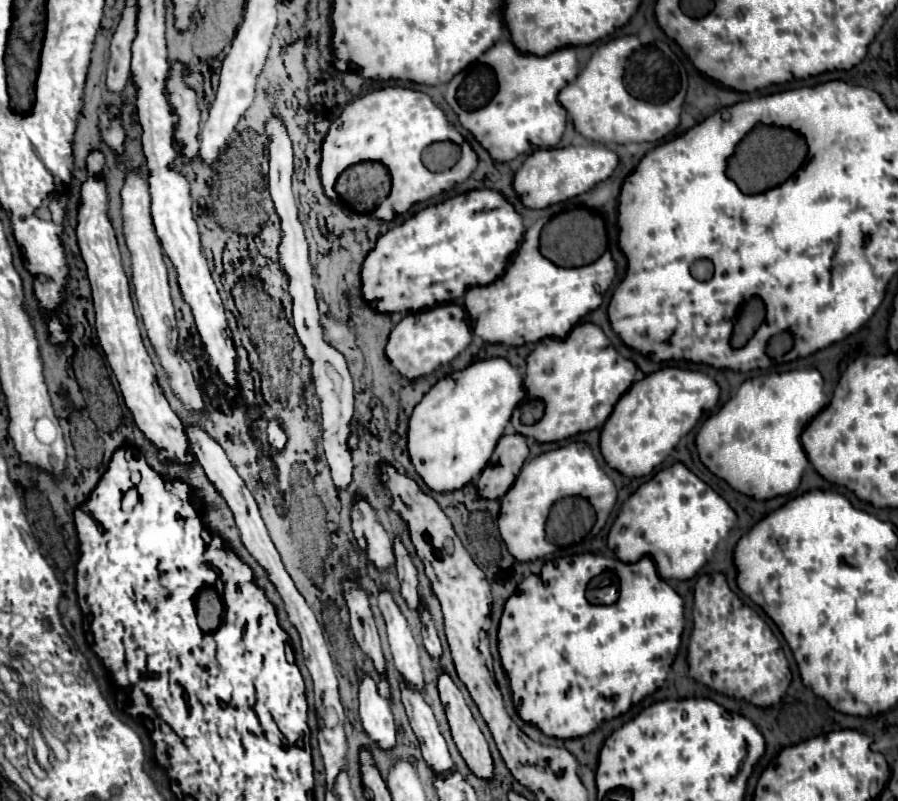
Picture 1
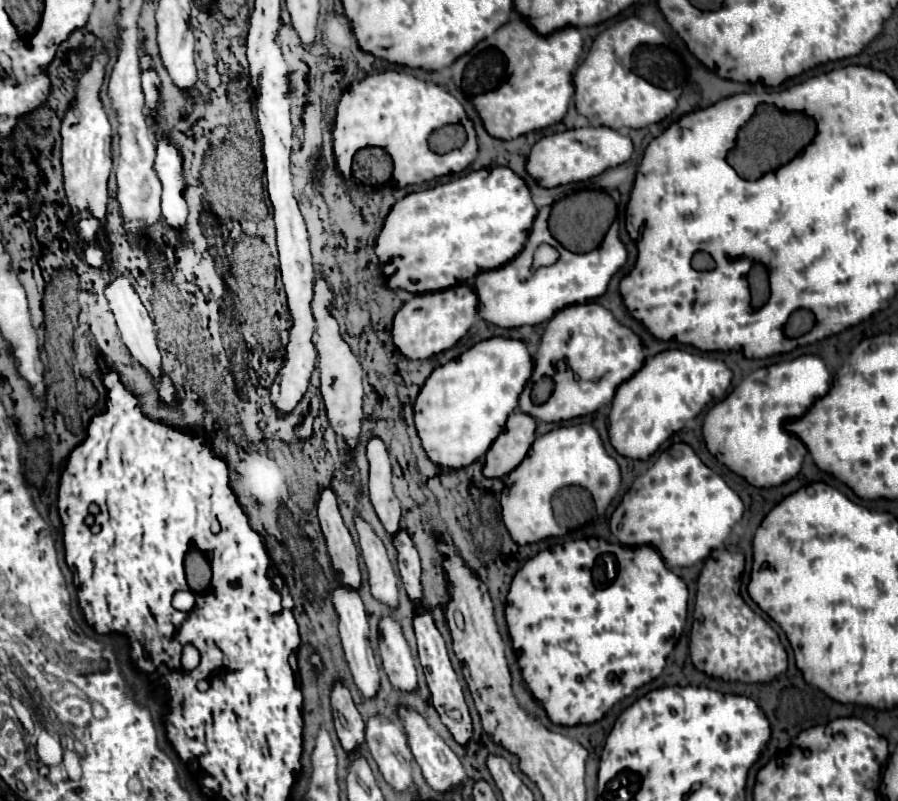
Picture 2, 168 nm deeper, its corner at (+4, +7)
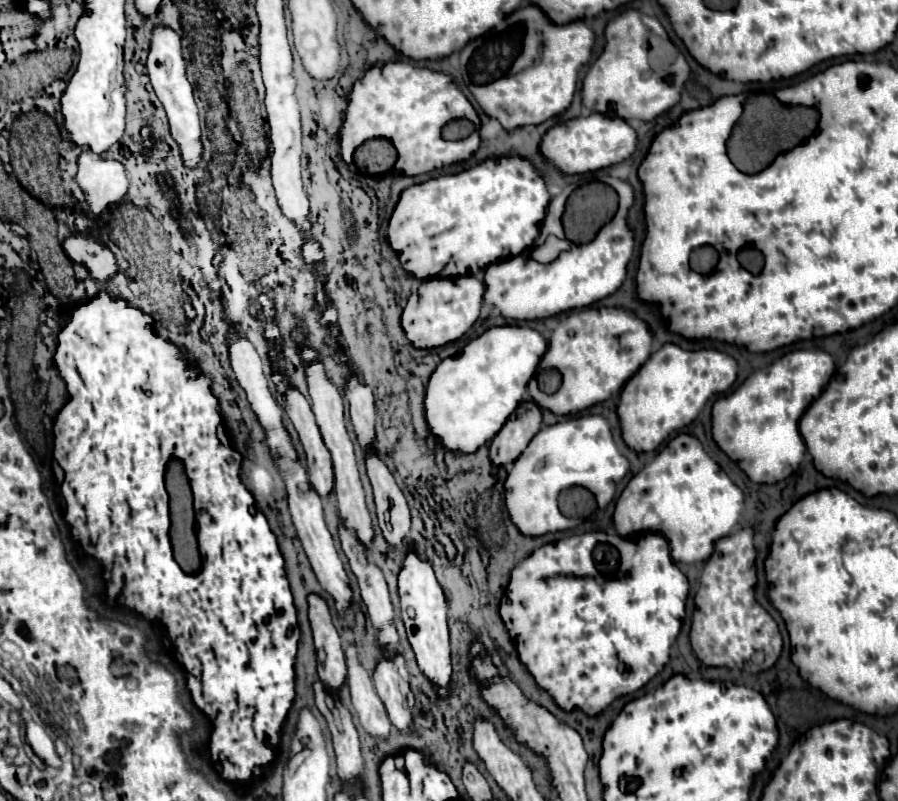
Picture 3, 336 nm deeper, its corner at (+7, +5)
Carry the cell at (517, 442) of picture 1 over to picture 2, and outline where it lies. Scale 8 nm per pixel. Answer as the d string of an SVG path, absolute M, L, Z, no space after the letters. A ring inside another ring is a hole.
M515 411L509 415L503 433L493 441L485 457L485 477L503 477L513 471L535 441L535 419Z

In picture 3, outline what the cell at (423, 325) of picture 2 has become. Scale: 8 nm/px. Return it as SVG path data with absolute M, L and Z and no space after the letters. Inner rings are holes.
M458 277L456 279L428 279L422 281L418 291L408 297L408 303L402 311L402 331L410 345L416 349L432 349L442 347L460 339L478 319L482 307L484 283L474 277Z

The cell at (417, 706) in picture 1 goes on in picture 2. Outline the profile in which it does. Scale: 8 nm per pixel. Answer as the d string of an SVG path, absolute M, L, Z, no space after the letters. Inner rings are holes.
M385 615L379 621L379 653L385 663L385 673L391 685L399 691L417 689L417 671L405 641L401 623L393 615Z

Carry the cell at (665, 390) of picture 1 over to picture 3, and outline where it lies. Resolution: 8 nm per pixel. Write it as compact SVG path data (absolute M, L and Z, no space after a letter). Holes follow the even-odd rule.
M664 345L658 349L626 383L620 393L618 403L618 419L622 429L624 443L638 453L656 449L662 441L666 441L674 431L690 425L710 395L724 393L732 387L738 375L736 361L720 353L716 349L702 349L702 351L684 351L678 345Z

